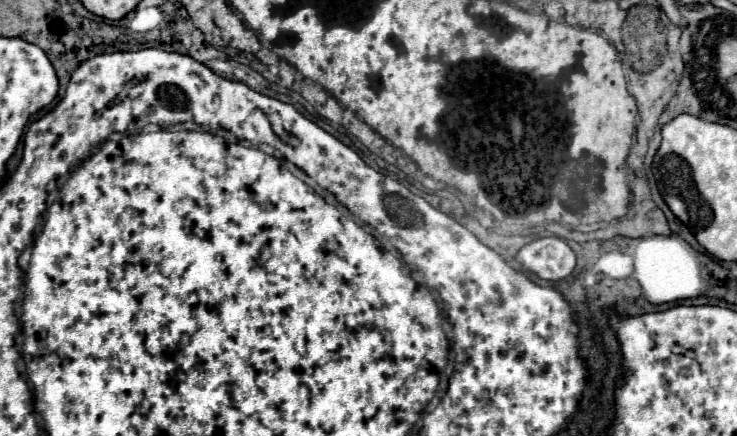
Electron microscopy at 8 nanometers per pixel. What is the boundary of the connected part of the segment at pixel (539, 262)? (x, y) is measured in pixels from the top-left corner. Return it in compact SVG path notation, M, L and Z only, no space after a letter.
M538 238L518 250L516 262L542 280L562 280L572 274L576 254L560 238Z

